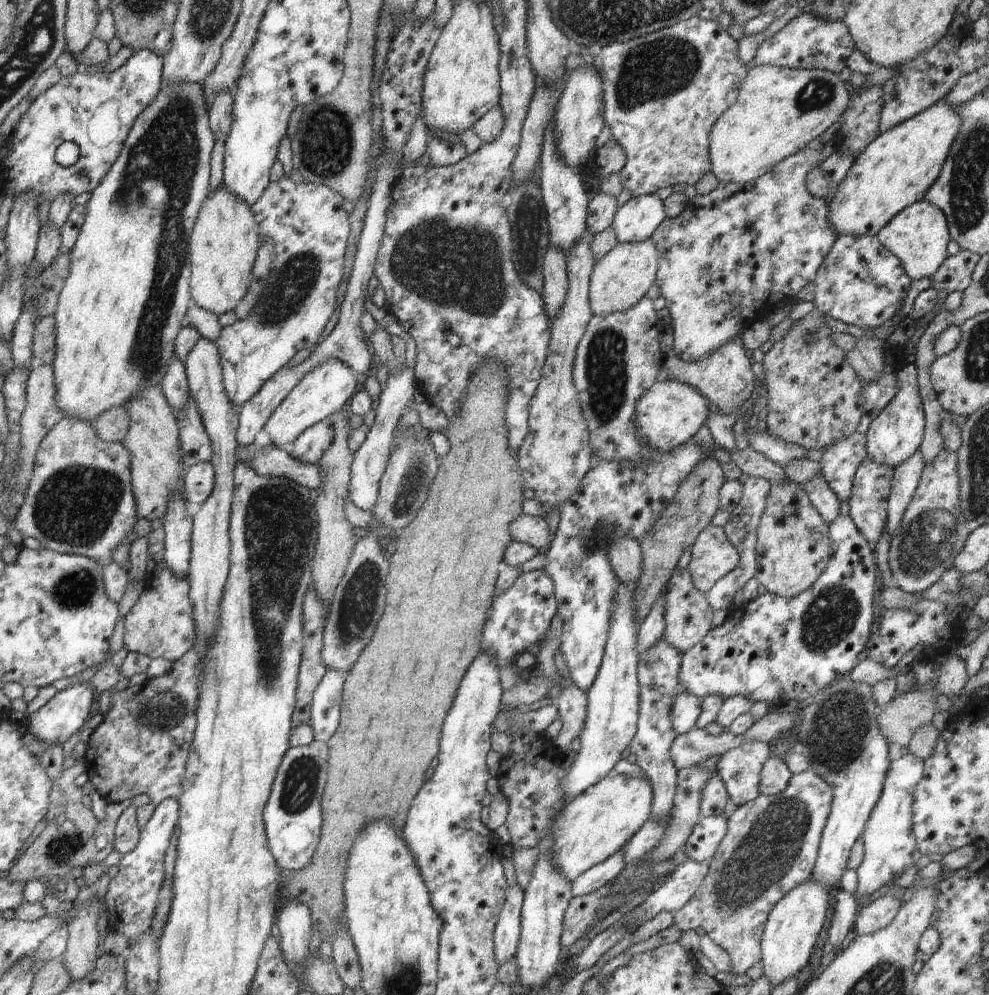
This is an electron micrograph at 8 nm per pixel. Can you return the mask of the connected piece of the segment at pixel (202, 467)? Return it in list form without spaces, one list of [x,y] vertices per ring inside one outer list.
[[[198,463],[185,470],[182,496],[187,502],[202,504],[210,496],[215,483],[215,472],[210,463]]]

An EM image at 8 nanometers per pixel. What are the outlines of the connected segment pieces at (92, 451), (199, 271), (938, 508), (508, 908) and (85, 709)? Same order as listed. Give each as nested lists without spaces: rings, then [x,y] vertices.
[[[64,417],[42,439],[35,454],[31,481],[20,502],[14,526],[24,537],[32,536],[46,549],[60,554],[80,555],[104,566],[112,560],[111,552],[133,528],[139,517],[131,485],[131,460],[122,443],[102,440],[90,423]]]
[[[223,186],[204,199],[189,244],[192,302],[217,317],[235,310],[251,284],[251,272],[261,245],[260,231],[251,208]]]
[[[942,449],[931,463],[924,465],[916,492],[908,503],[900,524],[891,536],[889,549],[889,568],[893,579],[900,590],[910,594],[923,593],[935,582],[938,582],[944,572],[954,568],[953,562],[956,555],[964,548],[964,543],[973,526],[964,516],[959,499],[959,474],[957,471],[957,452],[950,449]]]
[[[517,884],[507,887],[505,901],[493,936],[495,959],[499,966],[512,959],[516,954],[521,937],[523,898],[523,890]]]
[[[91,682],[74,684],[63,691],[57,692],[48,704],[29,714],[30,723],[27,732],[30,732],[40,742],[45,742],[46,747],[52,744],[62,745],[64,742],[68,742],[72,734],[80,731],[85,722],[89,720],[90,708],[92,708],[92,702],[95,699],[98,699],[98,694]]]

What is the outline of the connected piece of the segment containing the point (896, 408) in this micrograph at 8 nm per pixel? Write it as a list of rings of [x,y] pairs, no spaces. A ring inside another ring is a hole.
[[[908,360],[896,375],[897,391],[894,398],[869,422],[867,431],[867,456],[879,465],[895,468],[919,448],[925,429],[925,412],[920,398],[915,363]]]

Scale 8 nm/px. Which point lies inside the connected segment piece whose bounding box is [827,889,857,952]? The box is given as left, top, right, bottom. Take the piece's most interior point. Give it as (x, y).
(843, 919)

